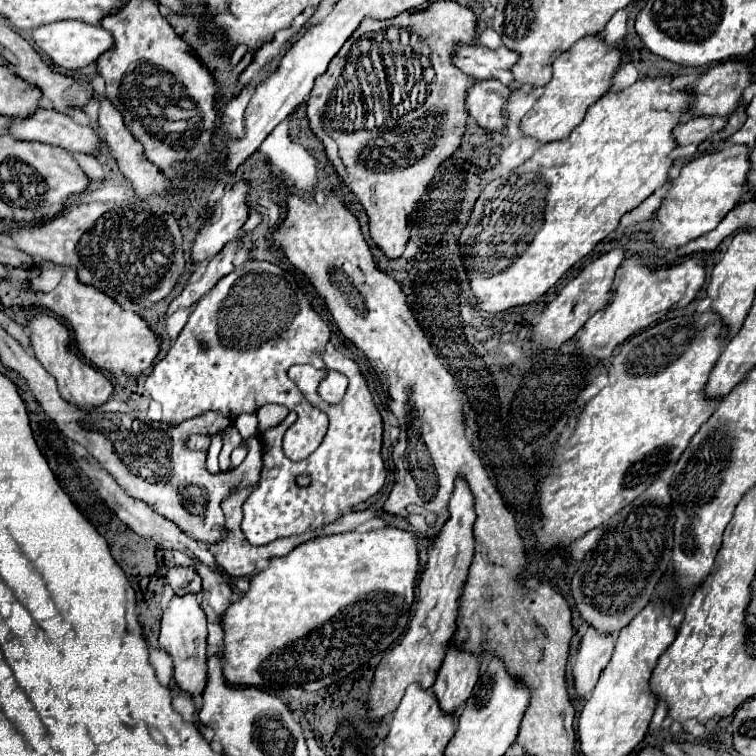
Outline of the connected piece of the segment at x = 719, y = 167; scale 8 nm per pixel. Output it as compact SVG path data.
M721 145L717 151L691 159L671 181L661 207L657 209L659 229L653 243L665 249L677 249L709 233L745 195L745 175L749 171L749 149L745 145Z

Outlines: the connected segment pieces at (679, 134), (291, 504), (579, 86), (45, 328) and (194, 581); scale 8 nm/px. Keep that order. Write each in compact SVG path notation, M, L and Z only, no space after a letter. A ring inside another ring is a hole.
M695 117L695 119L689 119L681 125L677 125L673 129L673 137L675 137L675 143L679 147L683 145L699 145L701 141L705 141L707 137L711 137L713 133L717 133L719 129L723 129L727 119L721 119L721 117Z
M340 349L323 352L321 355L329 370L343 373L349 379L349 387L341 403L329 405L317 393L319 383L324 379L326 370L318 370L311 365L294 365L289 368L288 376L306 399L313 405L321 407L329 417L329 431L321 443L321 447L311 453L303 461L291 461L281 451L281 441L285 431L297 420L292 411L287 419L277 425L277 429L269 429L261 437L263 443L263 471L259 487L251 493L251 497L243 505L243 533L253 545L267 545L273 539L289 537L297 533L305 533L309 529L321 529L327 523L333 523L341 517L341 513L349 511L357 503L373 497L385 483L385 467L381 459L381 433L383 423L381 415L373 403L371 391L367 389L367 379L355 367L355 361L343 357ZM297 475L309 475L311 485L307 489L297 487Z
M585 37L569 51L559 55L553 61L553 77L545 85L545 93L519 123L521 135L531 137L539 143L551 143L569 137L569 133L585 117L585 111L609 91L619 61L621 51L613 45L607 45L601 37Z
M37 315L37 317L31 319L29 329L31 329L31 345L33 345L33 351L35 351L35 357L55 377L59 393L61 393L61 397L65 401L73 403L79 409L99 407L99 405L109 401L109 397L113 393L111 381L101 371L93 369L87 361L79 359L79 355L71 351L69 331L67 331L67 327L63 323L59 323L55 317Z
M173 567L173 569L169 569L167 575L165 575L165 583L179 597L185 595L185 593L199 593L201 591L201 579L189 567Z

